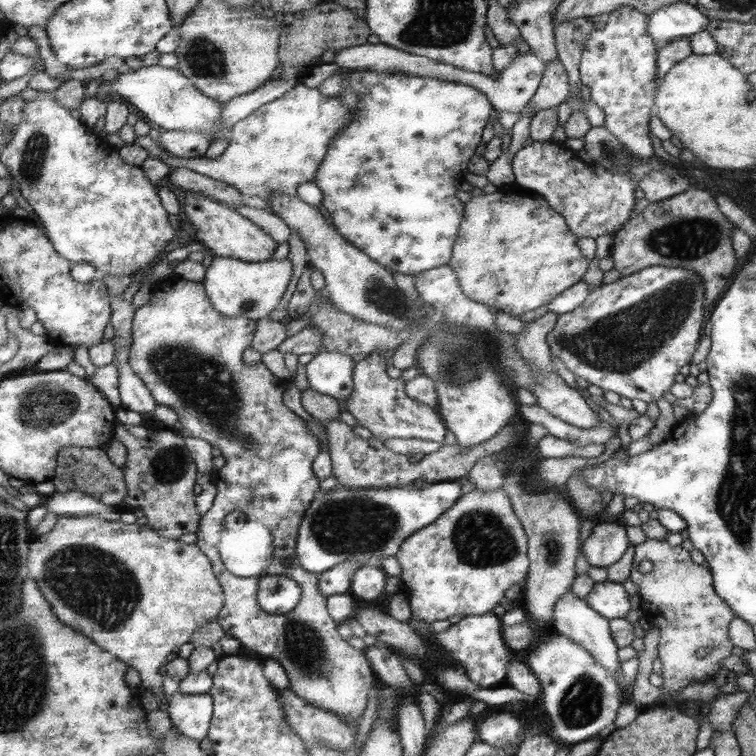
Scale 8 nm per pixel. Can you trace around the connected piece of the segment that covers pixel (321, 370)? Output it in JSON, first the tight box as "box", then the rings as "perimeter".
{"box":[305,351,355,410],"perimeter":[[[336,351],[317,352],[305,366],[305,378],[309,389],[332,396],[345,410],[347,395],[351,392],[355,363]]]}

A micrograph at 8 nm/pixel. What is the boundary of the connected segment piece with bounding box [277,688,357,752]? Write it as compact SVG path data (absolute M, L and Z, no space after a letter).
M289 688L277 690L277 693L278 704L281 704L287 726L302 738L307 749L317 743L341 752L351 748L357 723L353 725L341 723L339 717L305 703Z

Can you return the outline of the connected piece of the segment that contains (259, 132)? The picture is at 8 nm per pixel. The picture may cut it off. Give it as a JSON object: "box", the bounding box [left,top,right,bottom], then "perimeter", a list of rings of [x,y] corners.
{"box":[133,83,353,199],"perimeter":[[[301,83],[297,84],[291,91],[285,92],[283,96],[262,105],[247,118],[237,122],[229,130],[227,147],[223,150],[221,157],[217,159],[206,159],[204,156],[199,158],[177,158],[162,151],[162,149],[149,136],[136,136],[133,143],[143,147],[147,151],[148,157],[159,158],[168,168],[183,168],[197,174],[220,180],[226,185],[237,189],[239,193],[247,196],[259,196],[267,199],[273,195],[295,195],[296,186],[302,182],[313,180],[317,174],[318,166],[326,156],[327,146],[330,138],[335,137],[343,126],[353,120],[353,113],[343,107],[343,103],[335,97],[323,97],[321,92],[313,88],[306,88]]]}

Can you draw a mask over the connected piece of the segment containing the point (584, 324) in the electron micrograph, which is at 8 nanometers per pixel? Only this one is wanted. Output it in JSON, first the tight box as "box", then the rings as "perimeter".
{"box":[546,266,705,402],"perimeter":[[[648,266],[629,276],[619,276],[616,281],[601,284],[571,312],[558,315],[546,343],[550,353],[574,374],[601,390],[611,390],[620,397],[637,398],[655,402],[674,384],[679,368],[689,361],[703,324],[703,299],[705,290],[701,279],[690,270],[665,266]]]}

